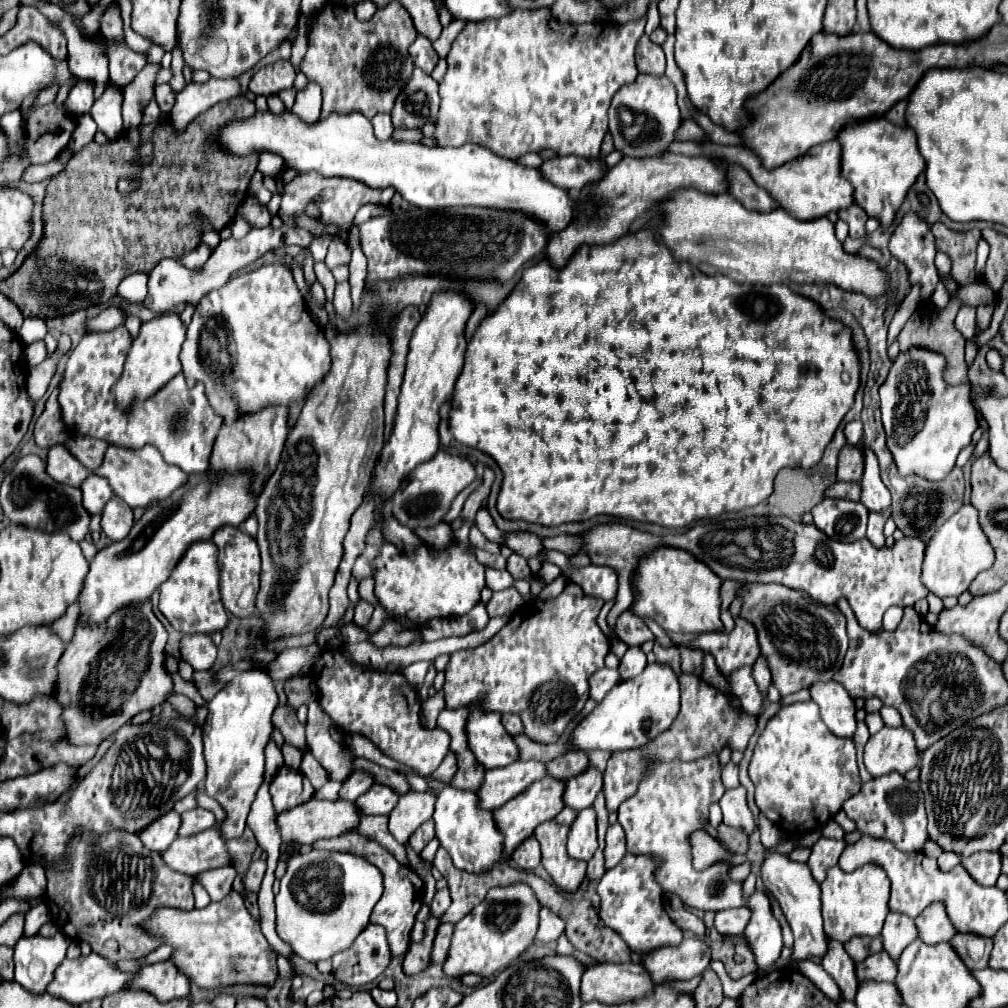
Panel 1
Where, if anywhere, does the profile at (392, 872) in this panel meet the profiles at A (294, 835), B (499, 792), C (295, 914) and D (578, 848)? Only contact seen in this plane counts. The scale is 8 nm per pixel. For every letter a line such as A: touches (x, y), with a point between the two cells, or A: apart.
A: touches (333, 837)
B: apart
C: touches (367, 861)
D: apart

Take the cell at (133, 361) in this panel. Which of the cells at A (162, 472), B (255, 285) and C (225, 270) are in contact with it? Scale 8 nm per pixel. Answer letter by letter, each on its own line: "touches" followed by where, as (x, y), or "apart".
A: apart
B: touches (181, 348)
C: touches (163, 313)

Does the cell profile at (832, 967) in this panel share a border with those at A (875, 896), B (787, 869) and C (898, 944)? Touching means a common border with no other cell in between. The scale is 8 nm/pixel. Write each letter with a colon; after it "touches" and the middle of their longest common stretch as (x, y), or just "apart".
A: touches (837, 942)
B: touches (826, 952)
C: apart

